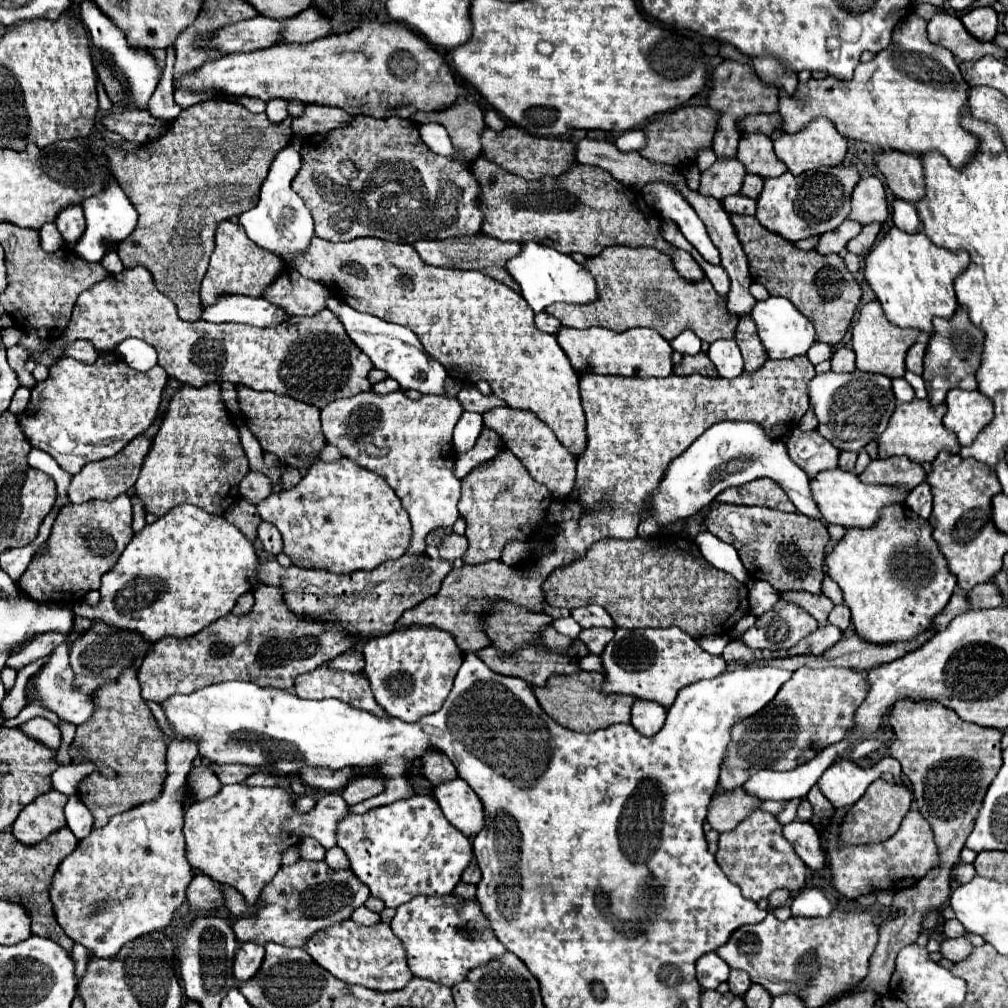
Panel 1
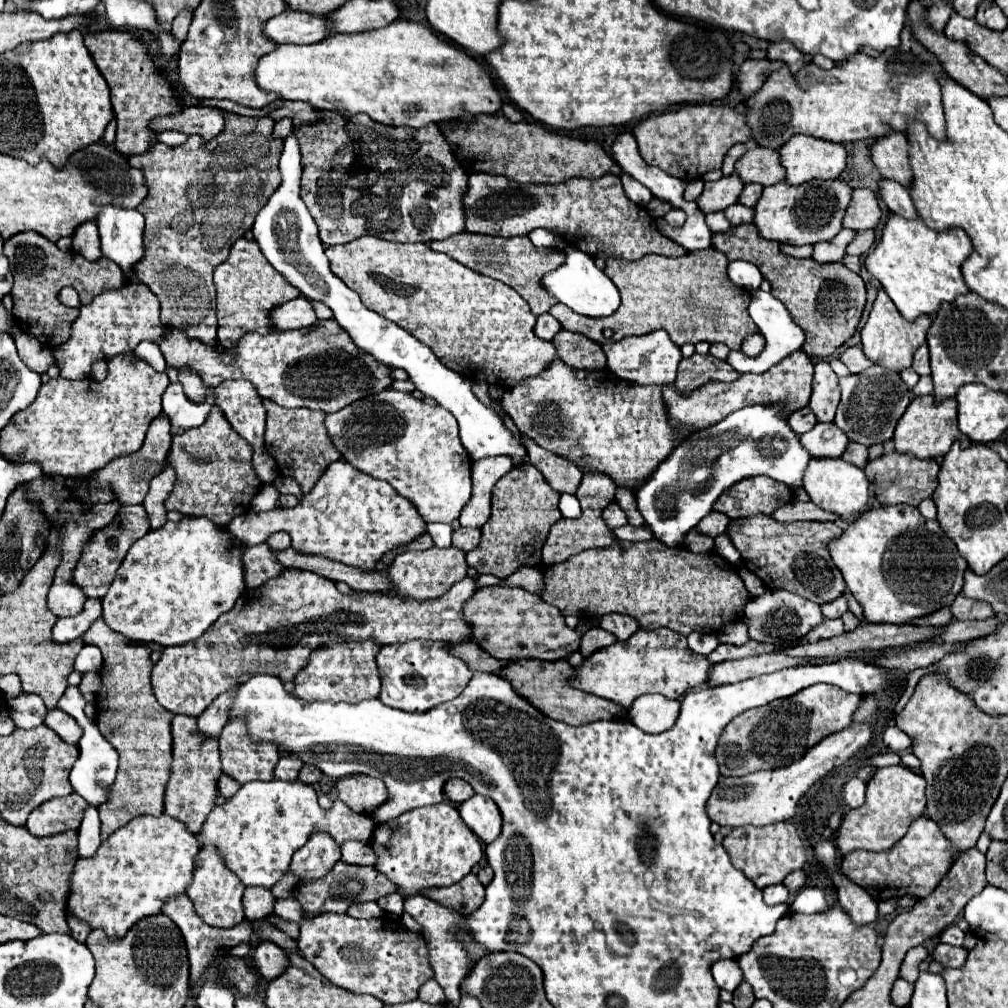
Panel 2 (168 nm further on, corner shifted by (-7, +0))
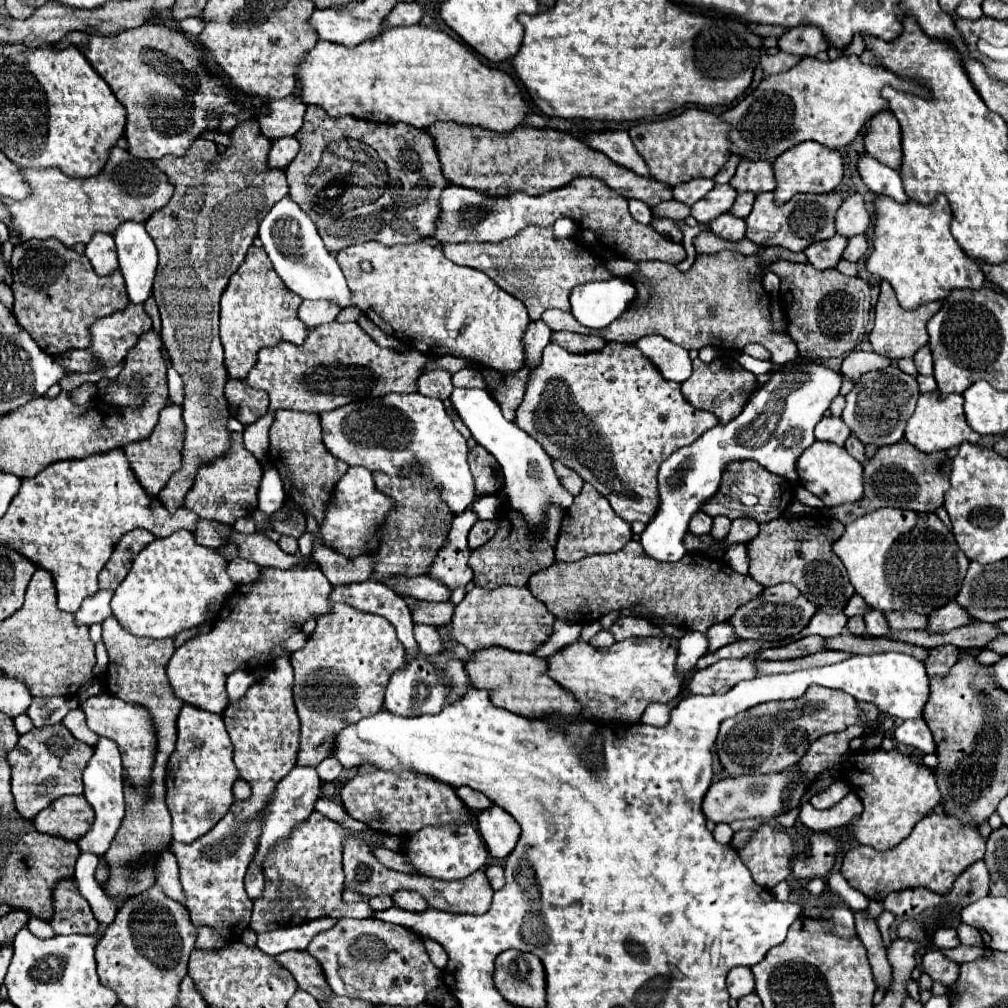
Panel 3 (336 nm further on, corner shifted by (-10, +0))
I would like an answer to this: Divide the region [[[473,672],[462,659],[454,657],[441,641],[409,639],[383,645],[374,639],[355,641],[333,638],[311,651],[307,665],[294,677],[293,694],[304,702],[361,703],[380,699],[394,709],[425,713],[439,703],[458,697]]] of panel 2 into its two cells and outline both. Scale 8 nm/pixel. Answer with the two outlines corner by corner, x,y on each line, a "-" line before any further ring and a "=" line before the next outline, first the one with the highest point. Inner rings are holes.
333,638
326,640
320,648
311,651
307,665
294,677
293,694
304,702
361,703
376,699
381,690
381,678
377,666
377,655
383,644
374,639
355,641
=
409,639
383,645
377,655
377,666
381,678
377,699
394,709
415,713
425,713
439,703
455,699
464,691
473,675
462,659
451,655
447,643
427,639

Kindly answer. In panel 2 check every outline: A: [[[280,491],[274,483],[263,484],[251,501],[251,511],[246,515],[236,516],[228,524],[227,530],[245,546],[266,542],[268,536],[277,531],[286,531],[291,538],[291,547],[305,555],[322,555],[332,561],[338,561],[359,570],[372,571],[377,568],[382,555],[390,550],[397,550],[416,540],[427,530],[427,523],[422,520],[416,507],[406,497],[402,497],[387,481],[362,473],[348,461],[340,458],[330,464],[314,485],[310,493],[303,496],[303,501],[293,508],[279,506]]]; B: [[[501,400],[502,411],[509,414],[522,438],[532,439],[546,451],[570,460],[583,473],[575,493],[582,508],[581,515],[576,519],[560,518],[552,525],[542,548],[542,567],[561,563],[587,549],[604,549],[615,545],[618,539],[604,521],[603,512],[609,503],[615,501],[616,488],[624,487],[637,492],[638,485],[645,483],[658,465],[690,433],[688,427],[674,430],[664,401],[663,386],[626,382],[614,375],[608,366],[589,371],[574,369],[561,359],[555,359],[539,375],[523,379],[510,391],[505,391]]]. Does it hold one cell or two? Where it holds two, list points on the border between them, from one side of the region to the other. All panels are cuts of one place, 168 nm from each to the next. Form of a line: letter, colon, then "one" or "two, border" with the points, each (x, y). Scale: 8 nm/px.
A: two, border (278, 506), (266, 511), (251, 511)
B: two, border (583, 474), (598, 473), (605, 475), (616, 487)

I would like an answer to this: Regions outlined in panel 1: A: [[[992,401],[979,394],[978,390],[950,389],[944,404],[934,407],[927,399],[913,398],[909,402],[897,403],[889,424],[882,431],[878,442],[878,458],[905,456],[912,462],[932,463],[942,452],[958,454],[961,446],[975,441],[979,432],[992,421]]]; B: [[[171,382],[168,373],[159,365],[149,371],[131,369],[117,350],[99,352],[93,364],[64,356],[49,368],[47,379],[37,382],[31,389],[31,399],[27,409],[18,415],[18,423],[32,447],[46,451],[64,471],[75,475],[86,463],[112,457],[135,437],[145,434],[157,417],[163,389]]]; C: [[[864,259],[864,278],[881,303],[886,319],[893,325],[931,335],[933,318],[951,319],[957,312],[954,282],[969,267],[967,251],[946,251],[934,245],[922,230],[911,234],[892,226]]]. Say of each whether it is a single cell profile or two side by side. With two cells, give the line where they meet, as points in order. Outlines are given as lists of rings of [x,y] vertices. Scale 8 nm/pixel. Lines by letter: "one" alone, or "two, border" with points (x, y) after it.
A: two, border (945, 403), (945, 412), (941, 419), (942, 424), (962, 445)
B: one
C: one

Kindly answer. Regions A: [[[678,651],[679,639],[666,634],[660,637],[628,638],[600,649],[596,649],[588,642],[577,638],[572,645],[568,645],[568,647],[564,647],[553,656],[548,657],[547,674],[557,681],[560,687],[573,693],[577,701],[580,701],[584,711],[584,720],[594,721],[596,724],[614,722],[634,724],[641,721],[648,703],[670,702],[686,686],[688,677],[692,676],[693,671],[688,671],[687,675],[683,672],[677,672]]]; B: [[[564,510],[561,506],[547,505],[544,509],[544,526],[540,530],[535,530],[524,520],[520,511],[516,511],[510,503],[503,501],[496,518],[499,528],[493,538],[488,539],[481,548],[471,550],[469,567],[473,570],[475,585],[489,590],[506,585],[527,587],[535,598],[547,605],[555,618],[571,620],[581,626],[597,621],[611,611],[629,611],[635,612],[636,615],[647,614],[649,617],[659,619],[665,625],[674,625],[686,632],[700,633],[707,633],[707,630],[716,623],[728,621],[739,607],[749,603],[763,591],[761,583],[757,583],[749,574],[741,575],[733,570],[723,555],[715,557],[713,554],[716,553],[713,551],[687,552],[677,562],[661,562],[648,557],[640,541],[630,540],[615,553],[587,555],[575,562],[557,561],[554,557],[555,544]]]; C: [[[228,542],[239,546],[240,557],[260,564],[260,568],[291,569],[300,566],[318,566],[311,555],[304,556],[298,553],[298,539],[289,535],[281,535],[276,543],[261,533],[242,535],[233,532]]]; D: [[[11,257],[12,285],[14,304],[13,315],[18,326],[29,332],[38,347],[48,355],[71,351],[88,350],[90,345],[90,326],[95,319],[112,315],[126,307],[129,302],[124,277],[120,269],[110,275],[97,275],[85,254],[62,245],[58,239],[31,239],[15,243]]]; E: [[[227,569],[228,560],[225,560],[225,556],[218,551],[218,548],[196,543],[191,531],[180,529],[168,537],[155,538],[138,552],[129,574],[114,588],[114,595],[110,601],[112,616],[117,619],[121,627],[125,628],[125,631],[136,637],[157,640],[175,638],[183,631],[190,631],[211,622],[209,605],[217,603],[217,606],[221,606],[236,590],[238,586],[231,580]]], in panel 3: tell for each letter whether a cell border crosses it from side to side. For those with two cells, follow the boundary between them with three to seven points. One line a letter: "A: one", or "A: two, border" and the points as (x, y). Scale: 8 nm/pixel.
A: one
B: two, border (556, 560), (549, 566), (538, 570), (527, 581), (526, 586)
C: two, border (277, 542), (286, 552), (297, 552)
D: one
E: one

